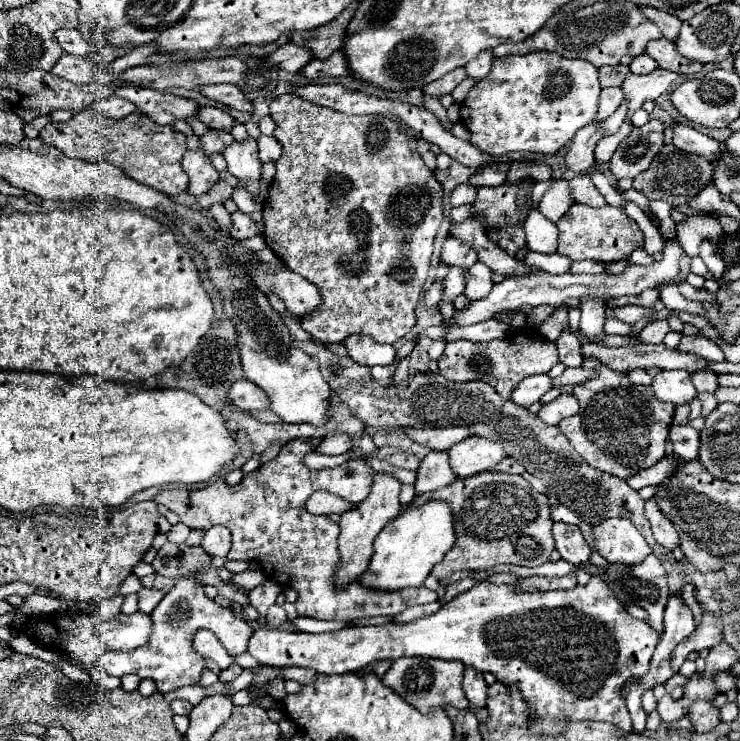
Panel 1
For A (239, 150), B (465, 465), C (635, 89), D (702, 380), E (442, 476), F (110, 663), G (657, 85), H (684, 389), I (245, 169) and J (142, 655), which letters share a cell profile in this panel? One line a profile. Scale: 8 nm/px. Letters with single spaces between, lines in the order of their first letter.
A I
B
C G
D
E
F J
H

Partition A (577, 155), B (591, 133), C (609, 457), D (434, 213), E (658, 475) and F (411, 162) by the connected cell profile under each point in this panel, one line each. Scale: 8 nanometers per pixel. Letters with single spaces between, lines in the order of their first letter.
A B
C
D F
E

